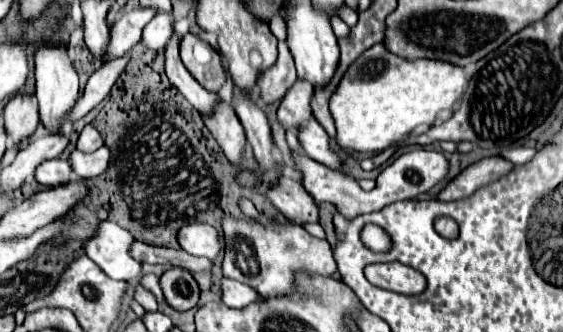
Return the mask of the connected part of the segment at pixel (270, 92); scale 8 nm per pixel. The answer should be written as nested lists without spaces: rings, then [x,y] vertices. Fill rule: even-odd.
[[[279,41],[279,57],[277,57],[275,65],[261,71],[257,77],[257,85],[261,91],[263,103],[271,105],[273,101],[279,101],[285,95],[291,81],[295,81],[295,79],[297,79],[297,73],[295,73],[295,65],[293,65],[289,47],[285,41]]]

